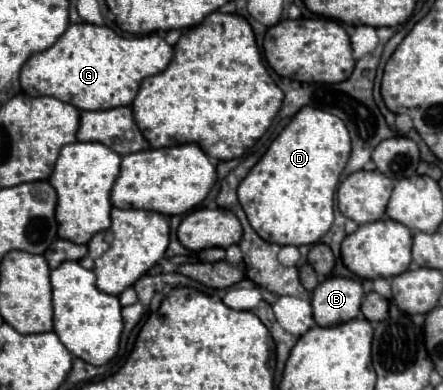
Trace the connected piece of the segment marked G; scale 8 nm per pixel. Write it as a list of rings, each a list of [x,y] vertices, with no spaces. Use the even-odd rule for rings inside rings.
[[[79,23],[71,25],[63,37],[55,41],[53,47],[47,51],[35,53],[27,59],[27,63],[21,69],[21,87],[29,97],[41,97],[49,95],[55,99],[61,99],[65,103],[73,103],[81,111],[99,111],[109,107],[129,107],[139,91],[139,85],[145,77],[161,73],[173,59],[173,47],[165,43],[163,37],[157,33],[143,35],[143,37],[121,37],[109,27],[99,27],[91,23]]]

